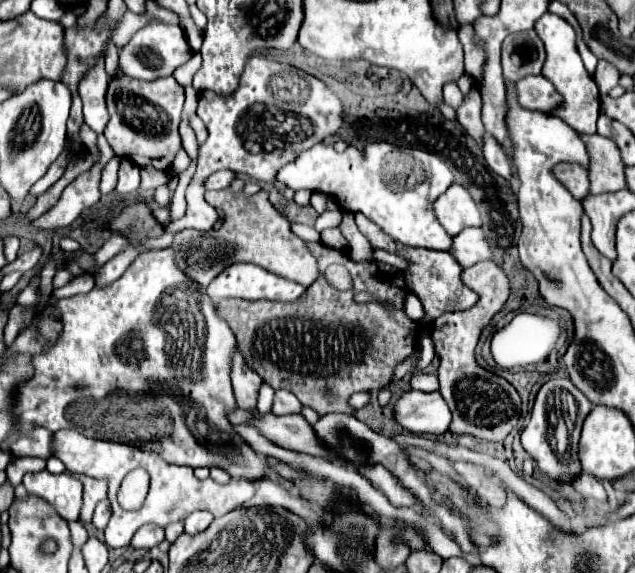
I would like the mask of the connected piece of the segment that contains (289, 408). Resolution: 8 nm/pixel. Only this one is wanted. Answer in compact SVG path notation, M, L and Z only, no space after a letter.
M281 389L281 391L275 391L275 399L273 399L273 409L271 411L277 413L277 415L299 413L301 411L301 403L293 393L289 393L287 389L285 391Z

